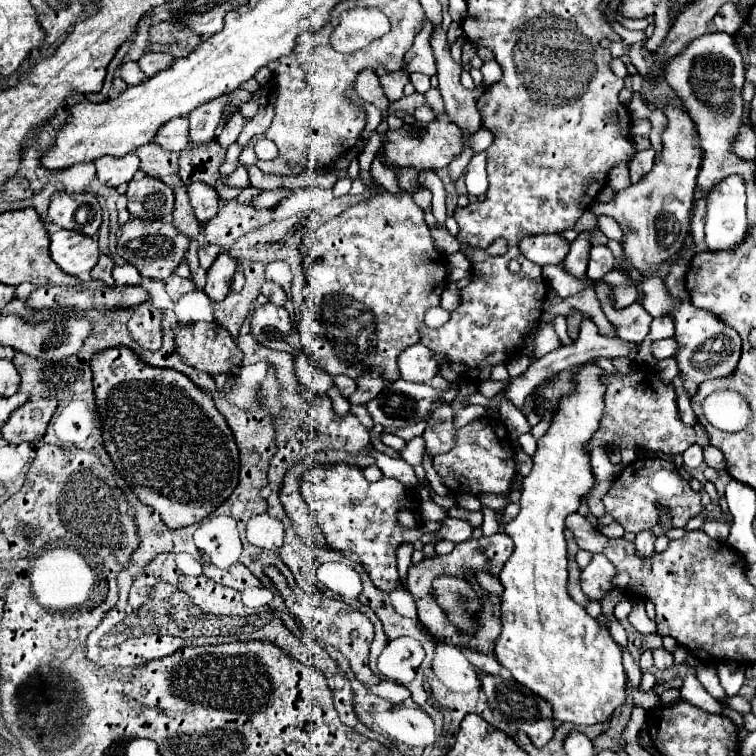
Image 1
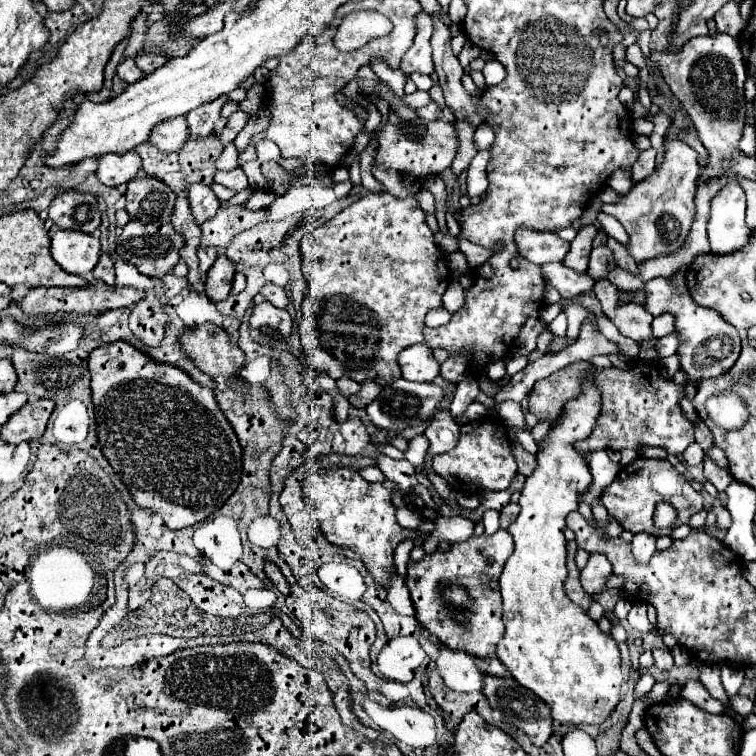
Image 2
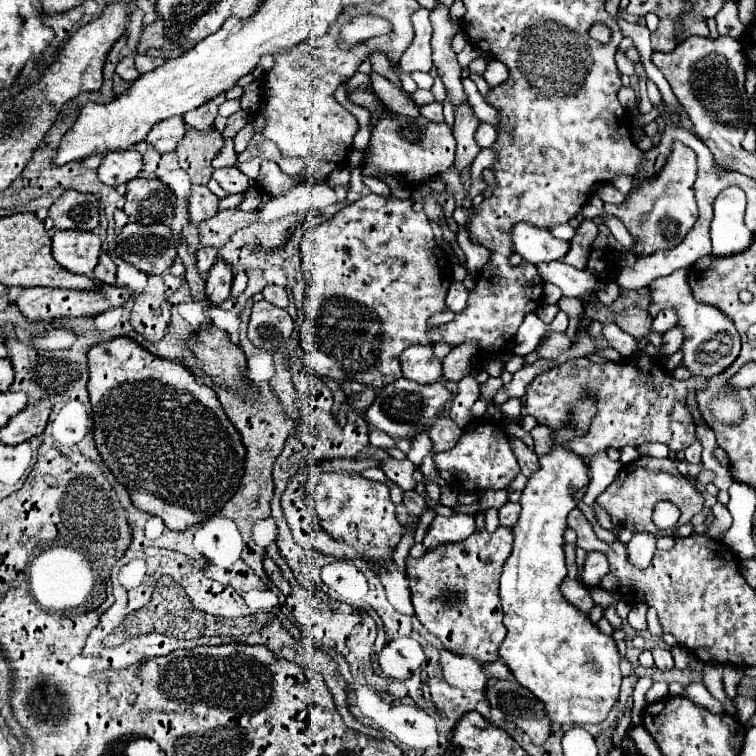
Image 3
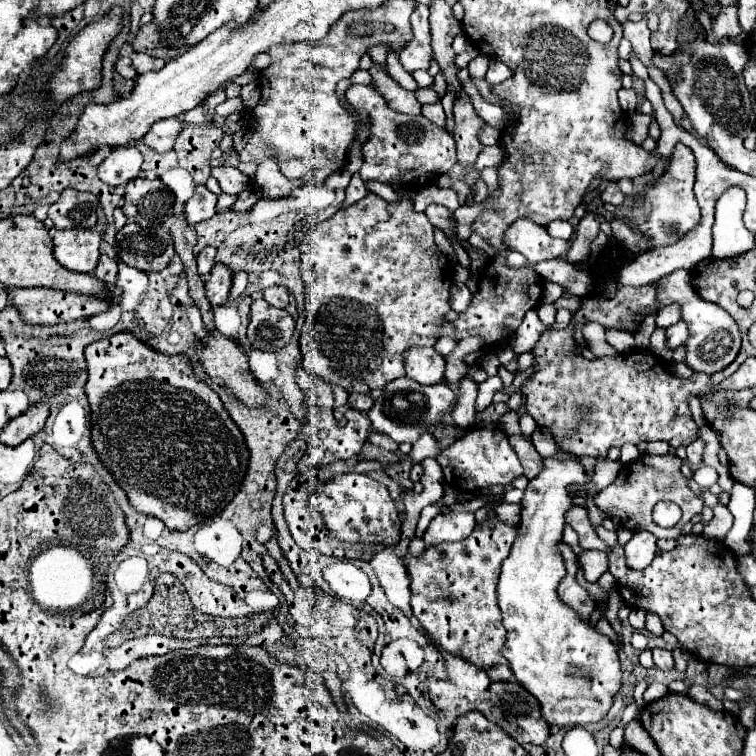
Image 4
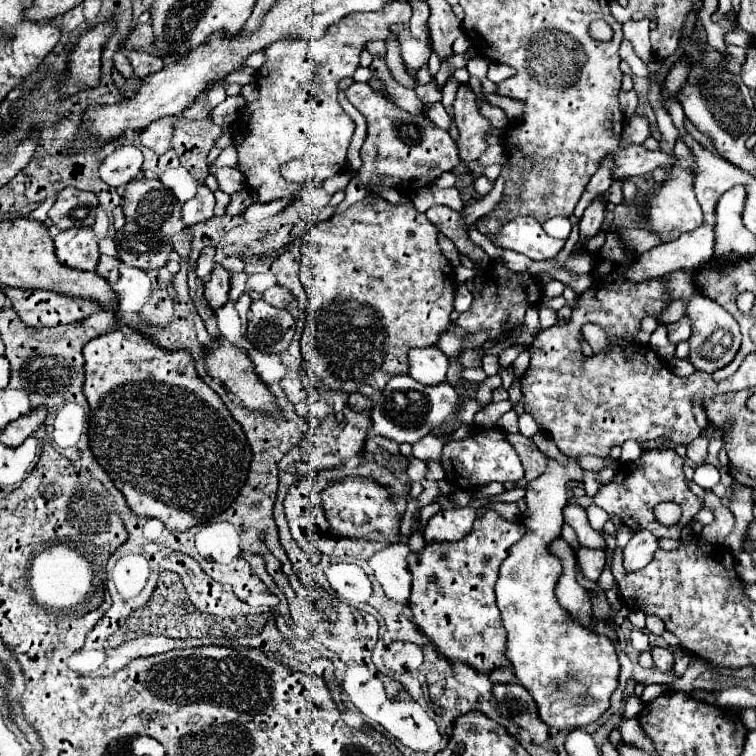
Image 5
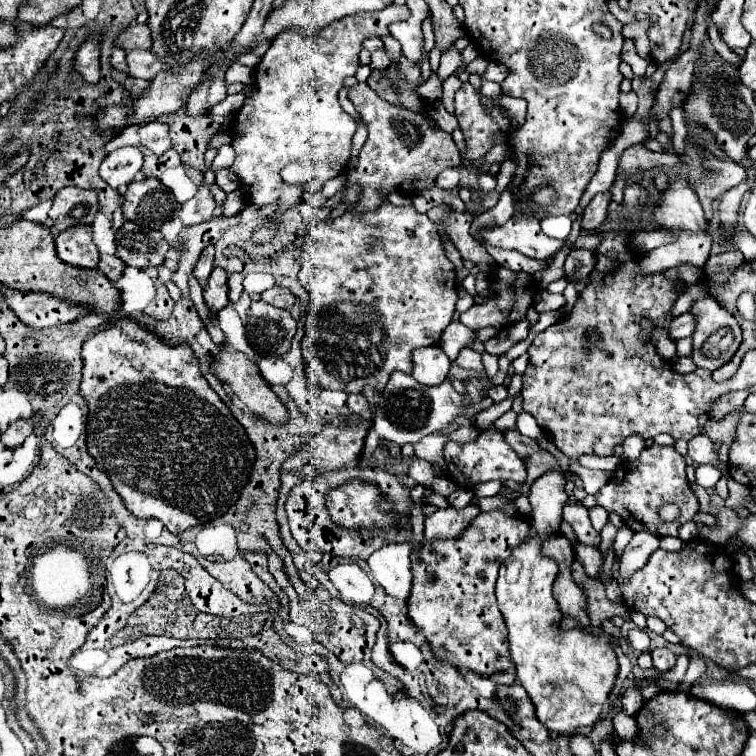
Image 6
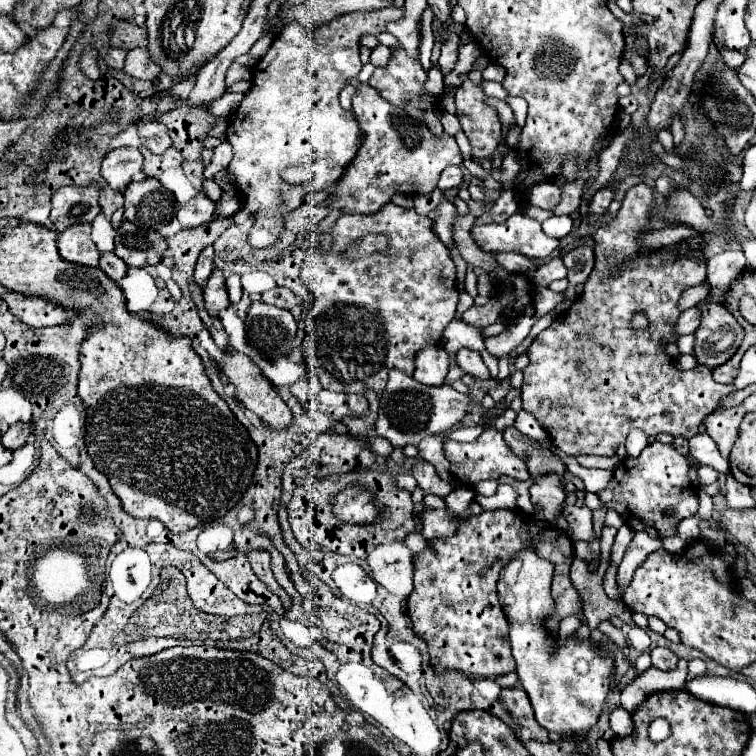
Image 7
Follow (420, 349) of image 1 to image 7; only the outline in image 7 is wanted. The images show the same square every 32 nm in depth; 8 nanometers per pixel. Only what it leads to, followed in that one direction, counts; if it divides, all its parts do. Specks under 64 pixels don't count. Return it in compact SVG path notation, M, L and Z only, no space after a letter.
M424 348L416 354L414 378L426 386L442 386L448 374L448 354L444 348Z

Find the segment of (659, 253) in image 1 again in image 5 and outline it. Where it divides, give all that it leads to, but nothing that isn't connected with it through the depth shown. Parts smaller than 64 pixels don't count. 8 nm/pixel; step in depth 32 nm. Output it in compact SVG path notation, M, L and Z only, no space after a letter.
M678 136L676 144L674 144L674 156L678 158L672 172L668 174L666 182L656 190L654 198L650 200L650 208L648 208L648 228L656 234L662 236L664 242L674 240L676 236L680 236L682 232L690 232L696 230L698 226L702 226L702 208L696 200L696 194L692 190L692 158L690 158L690 150L684 144L684 140Z

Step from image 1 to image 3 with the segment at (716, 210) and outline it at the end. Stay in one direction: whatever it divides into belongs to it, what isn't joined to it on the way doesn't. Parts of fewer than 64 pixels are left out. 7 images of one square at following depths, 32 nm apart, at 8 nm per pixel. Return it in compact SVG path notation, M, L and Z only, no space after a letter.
M730 186L714 200L714 220L710 224L712 256L734 256L752 246L754 234L744 226L746 194Z

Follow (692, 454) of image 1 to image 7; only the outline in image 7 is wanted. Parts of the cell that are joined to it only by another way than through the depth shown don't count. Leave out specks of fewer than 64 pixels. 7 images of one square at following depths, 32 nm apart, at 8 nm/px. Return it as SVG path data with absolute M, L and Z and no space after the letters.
M698 432L690 438L690 456L718 472L730 472L730 462L722 458L720 450L716 448L716 442L712 442L712 438L706 432Z

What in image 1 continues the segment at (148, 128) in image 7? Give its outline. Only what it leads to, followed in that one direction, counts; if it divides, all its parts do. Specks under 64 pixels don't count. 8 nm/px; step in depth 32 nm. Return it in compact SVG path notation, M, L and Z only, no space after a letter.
M176 118L176 120L166 122L156 132L154 142L160 148L168 150L168 152L180 152L190 142L190 138L188 138L188 120L186 118Z

